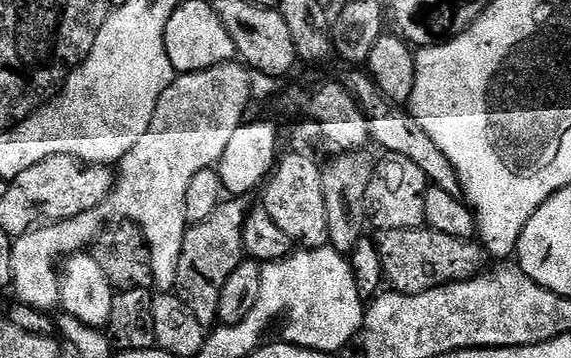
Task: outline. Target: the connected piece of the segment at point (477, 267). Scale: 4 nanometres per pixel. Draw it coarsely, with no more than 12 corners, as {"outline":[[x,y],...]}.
{"outline":[[426,226],[374,237],[401,294],[472,280],[482,243]]}

